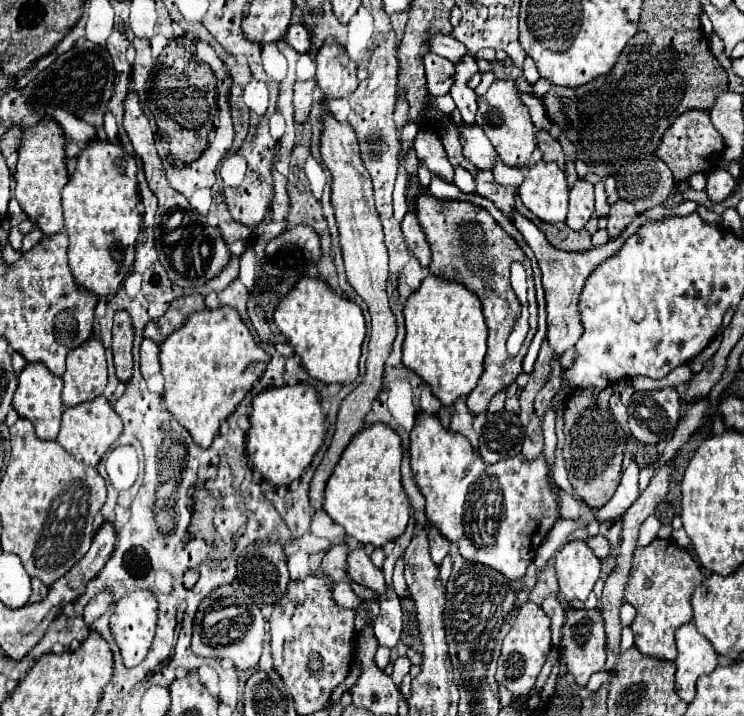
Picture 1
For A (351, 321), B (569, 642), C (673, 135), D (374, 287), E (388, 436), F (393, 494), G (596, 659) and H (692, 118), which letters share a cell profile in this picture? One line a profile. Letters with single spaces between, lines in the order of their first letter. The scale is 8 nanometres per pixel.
A
B G
C H
D
E F

